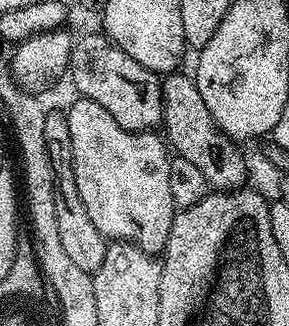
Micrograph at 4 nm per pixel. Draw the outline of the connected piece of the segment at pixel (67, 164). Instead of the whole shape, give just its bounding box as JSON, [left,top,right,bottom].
[43,110,109,273]

